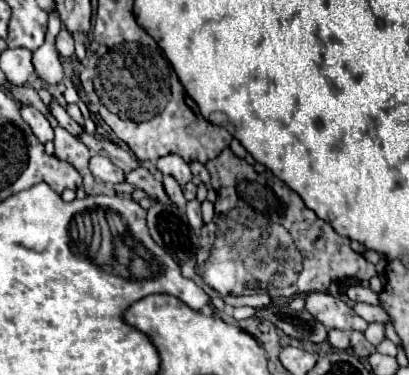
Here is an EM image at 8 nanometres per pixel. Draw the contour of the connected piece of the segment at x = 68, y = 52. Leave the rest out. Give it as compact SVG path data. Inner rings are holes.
M66 28L60 30L60 34L58 34L58 38L56 38L56 48L58 48L58 52L60 52L64 58L74 56L74 38L70 36L70 32L68 32Z

